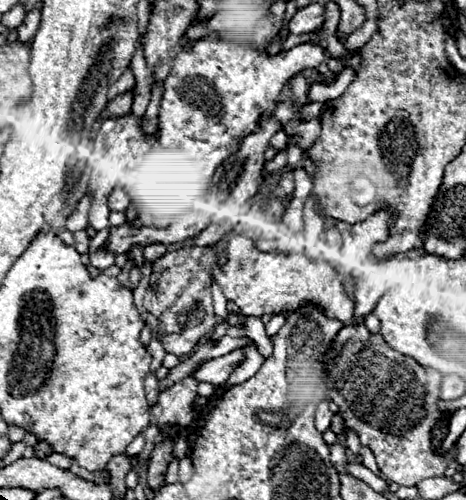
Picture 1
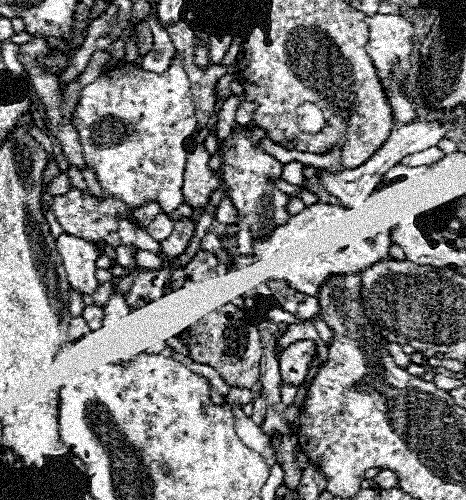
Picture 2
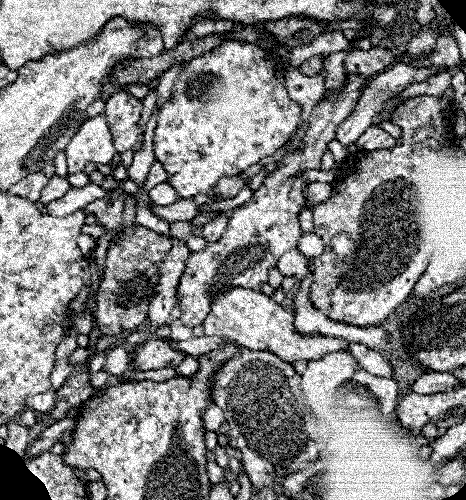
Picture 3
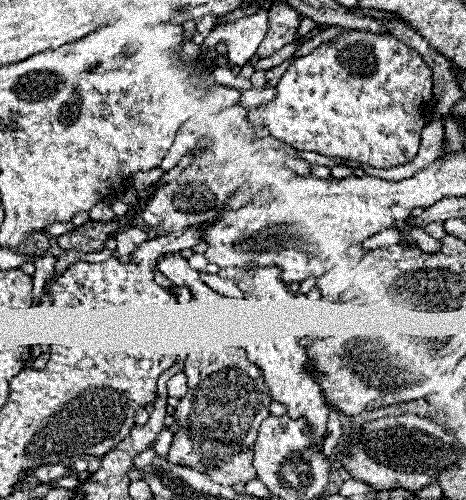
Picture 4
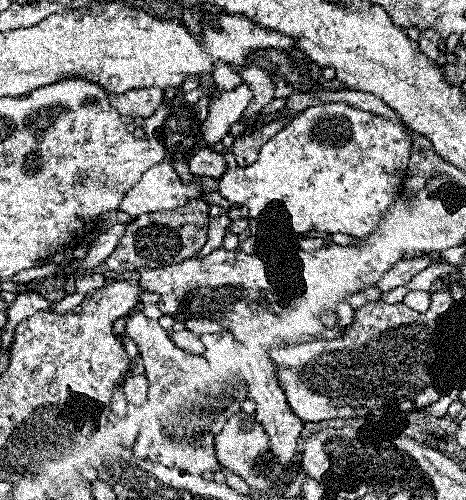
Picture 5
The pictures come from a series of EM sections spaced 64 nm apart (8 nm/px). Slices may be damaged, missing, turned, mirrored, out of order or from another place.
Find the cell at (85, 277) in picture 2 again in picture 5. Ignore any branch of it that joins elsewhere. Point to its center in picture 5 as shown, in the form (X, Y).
(225, 111)

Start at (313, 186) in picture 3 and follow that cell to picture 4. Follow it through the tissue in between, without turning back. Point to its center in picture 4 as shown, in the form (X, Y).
(392, 236)

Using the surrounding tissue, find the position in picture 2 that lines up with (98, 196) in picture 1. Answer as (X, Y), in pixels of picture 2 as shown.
(77, 270)

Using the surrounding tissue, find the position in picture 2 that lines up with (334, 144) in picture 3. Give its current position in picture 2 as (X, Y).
(225, 69)

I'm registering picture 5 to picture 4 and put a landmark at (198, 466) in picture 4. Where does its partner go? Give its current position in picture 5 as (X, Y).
(166, 462)

